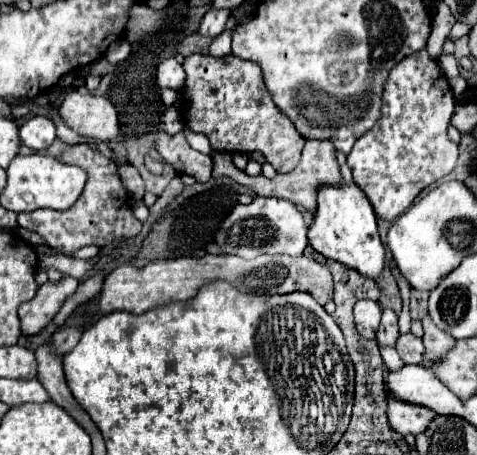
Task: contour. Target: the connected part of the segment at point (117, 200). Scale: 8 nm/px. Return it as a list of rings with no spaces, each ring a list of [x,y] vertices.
[[[74,145],[72,149],[64,151],[60,155],[62,161],[76,163],[88,171],[88,183],[84,187],[84,195],[78,197],[78,201],[66,209],[66,211],[54,211],[54,209],[36,209],[36,211],[24,211],[18,213],[18,225],[38,233],[48,247],[62,249],[66,255],[74,253],[76,249],[84,245],[96,245],[106,247],[114,239],[130,239],[136,237],[142,229],[142,223],[132,215],[130,197],[118,177],[118,171],[110,159],[106,159],[100,153],[94,153],[88,145]]]

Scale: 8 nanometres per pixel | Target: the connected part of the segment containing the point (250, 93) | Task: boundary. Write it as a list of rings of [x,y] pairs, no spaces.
[[[192,53],[184,59],[184,71],[184,125],[188,125],[194,133],[204,133],[214,151],[260,151],[278,173],[288,173],[300,163],[304,139],[296,131],[294,123],[274,105],[264,85],[260,65],[240,59],[232,53],[226,57]]]

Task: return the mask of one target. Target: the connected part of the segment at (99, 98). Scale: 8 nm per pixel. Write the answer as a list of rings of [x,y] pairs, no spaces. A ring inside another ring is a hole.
[[[72,91],[60,105],[64,123],[76,133],[94,139],[116,139],[120,135],[120,113],[106,95],[82,95]]]

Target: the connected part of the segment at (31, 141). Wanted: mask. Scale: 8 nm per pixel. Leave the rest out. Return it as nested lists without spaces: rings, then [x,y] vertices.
[[[34,115],[20,125],[20,141],[34,151],[42,151],[50,147],[54,139],[56,139],[56,127],[46,117]]]

